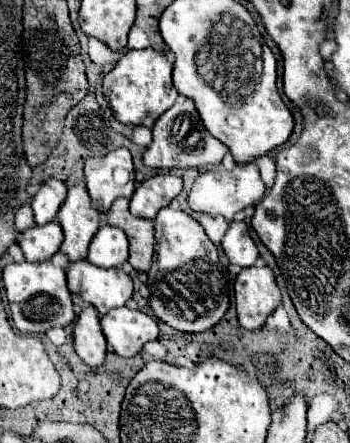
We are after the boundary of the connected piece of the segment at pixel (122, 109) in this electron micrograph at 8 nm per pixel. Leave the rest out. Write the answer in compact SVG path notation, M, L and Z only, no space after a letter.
M153 48L143 50L127 50L119 62L103 76L103 94L111 104L115 118L121 124L147 126L151 128L155 120L177 100L177 90L171 82L173 62Z

